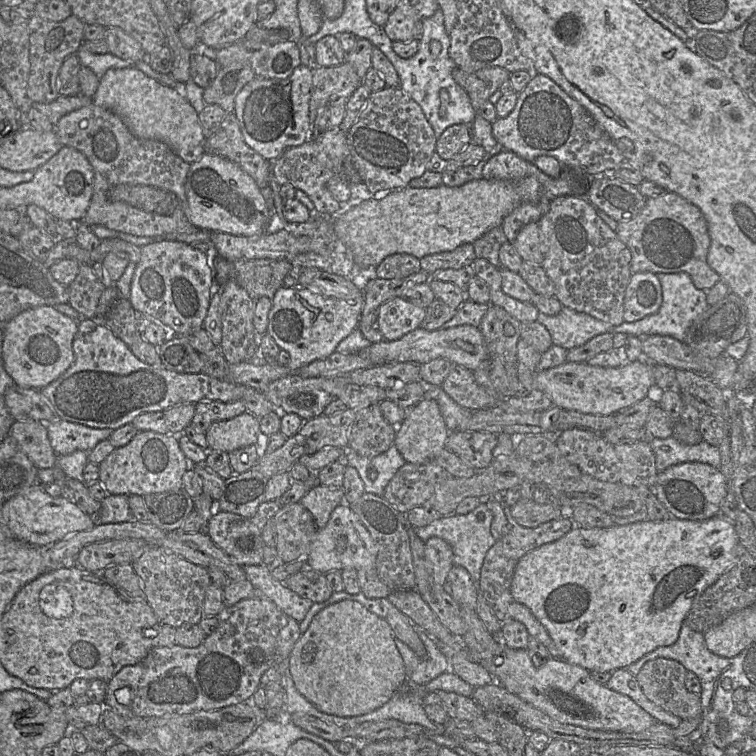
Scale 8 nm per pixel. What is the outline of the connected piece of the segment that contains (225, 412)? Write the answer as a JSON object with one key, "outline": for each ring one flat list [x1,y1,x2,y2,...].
{"outline":[[242,400,235,402,201,401,195,404,191,426,199,433,205,433,211,424,232,419,247,411]]}

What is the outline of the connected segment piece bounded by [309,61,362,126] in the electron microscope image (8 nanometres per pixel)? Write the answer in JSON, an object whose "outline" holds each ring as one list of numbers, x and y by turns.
{"outline":[[347,61,336,66,316,66,309,103,311,126,318,109,339,98,348,99,361,83,356,69]]}

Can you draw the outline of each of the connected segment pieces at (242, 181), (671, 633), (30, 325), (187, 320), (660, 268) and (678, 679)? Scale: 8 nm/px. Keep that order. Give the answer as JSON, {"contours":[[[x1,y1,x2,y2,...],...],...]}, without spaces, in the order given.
{"contours":[[[208,153,190,164,186,177,186,217,198,229,252,237,267,231,270,211,254,179,239,165]],[[718,516,697,521,670,517,664,521,640,521,607,528,574,527,560,539,546,543,522,556,514,570,511,582,513,598,530,609,532,614,546,628,565,661,579,665,589,671,614,672,626,668,647,653,661,646,672,645,679,636,680,627,691,608,693,600,726,572,735,562,736,546,739,540,733,525]],[[40,306,20,313,4,325,2,358,14,384,38,389,47,386,73,363,73,341,79,321,58,312,52,306]],[[161,240,141,247,129,301,135,311,171,328,175,336,184,336,203,327,211,299,211,285,212,272,207,254,184,242]],[[667,191,661,195,647,198,645,205,636,215,617,222,614,232,631,253,630,271,632,274,683,272,690,276,695,288,705,292,720,281,719,275,707,264,710,236,706,218,697,206,673,192]],[[658,657,647,661,635,676,644,695,655,705,682,720,702,717,699,694,689,692,685,687,688,670,673,659]]]}

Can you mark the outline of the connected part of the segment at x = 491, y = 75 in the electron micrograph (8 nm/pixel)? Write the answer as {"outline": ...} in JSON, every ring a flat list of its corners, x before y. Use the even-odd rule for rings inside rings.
{"outline":[[487,67,474,72,465,72,459,68,453,71,453,78,467,92,476,111,510,75,509,71,501,67]]}

